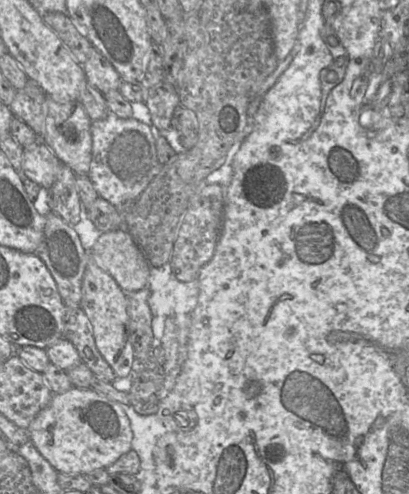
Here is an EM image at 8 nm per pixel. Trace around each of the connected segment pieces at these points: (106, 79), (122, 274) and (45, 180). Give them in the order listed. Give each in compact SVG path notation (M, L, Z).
M93 46L84 62L86 81L102 94L119 90L122 79L111 63Z
M125 228L103 232L89 254L123 291L148 287L150 265Z
M42 140L24 148L22 171L43 188L49 189L54 184L61 165L62 162Z

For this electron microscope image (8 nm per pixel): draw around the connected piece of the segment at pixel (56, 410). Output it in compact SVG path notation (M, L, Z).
M71 387L61 394L54 394L50 403L41 410L28 427L30 441L39 453L59 473L82 474L107 468L132 449L133 433L129 419L121 404L112 401L91 388Z

